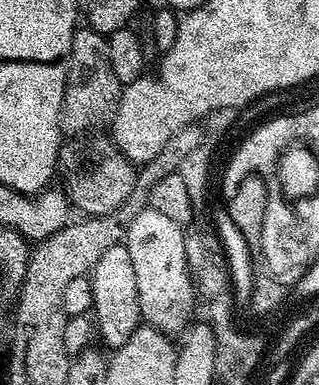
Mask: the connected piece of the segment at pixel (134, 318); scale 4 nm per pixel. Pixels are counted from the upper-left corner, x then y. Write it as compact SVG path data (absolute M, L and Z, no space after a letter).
M126 242L113 245L98 258L97 263L93 265L89 274L91 284L93 285L93 305L91 311L93 316L93 327L97 332L98 338L103 338L103 343L108 349L114 349L125 345L129 337L141 326L141 316L139 313L139 298L137 297L137 273L133 270L133 260L129 257L129 249Z

